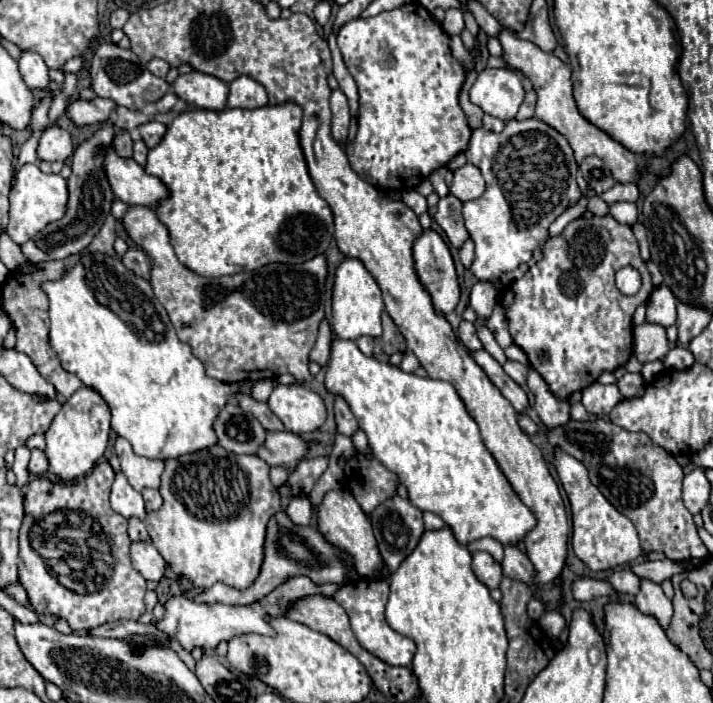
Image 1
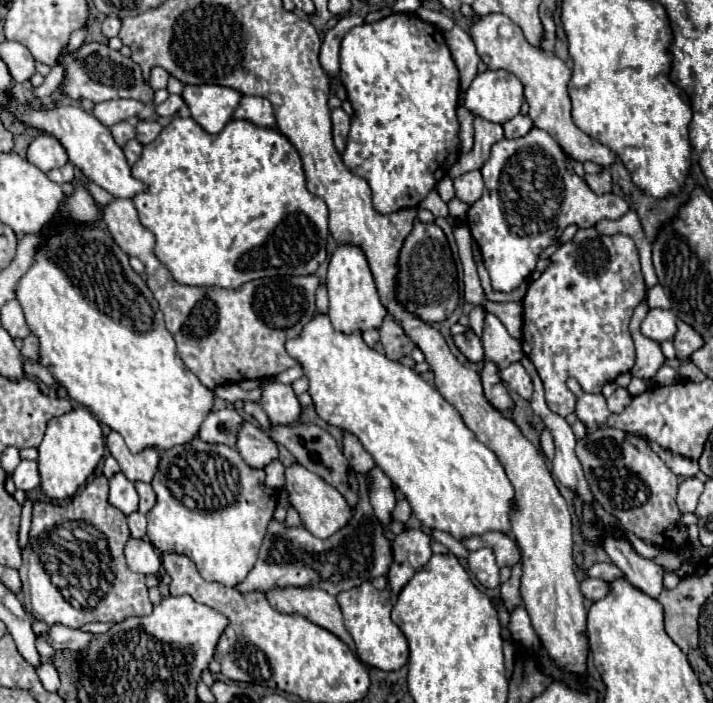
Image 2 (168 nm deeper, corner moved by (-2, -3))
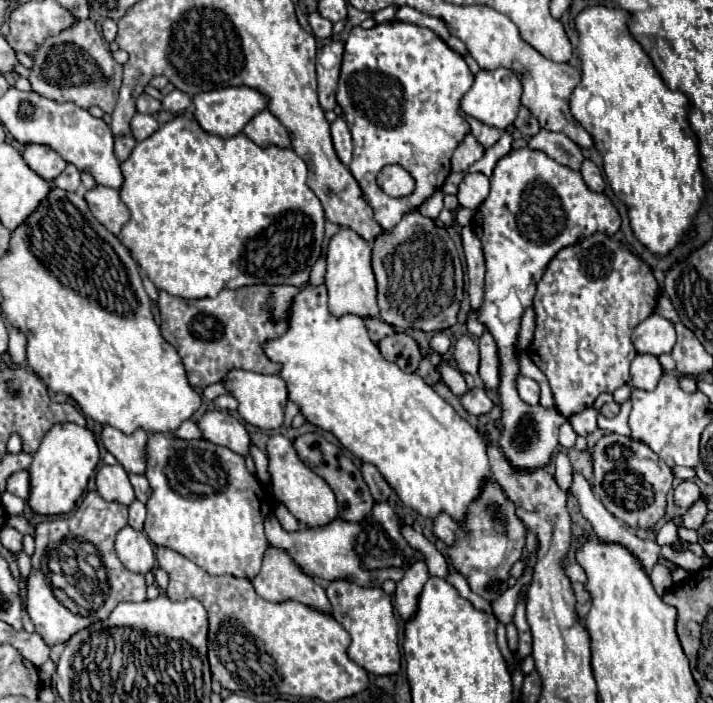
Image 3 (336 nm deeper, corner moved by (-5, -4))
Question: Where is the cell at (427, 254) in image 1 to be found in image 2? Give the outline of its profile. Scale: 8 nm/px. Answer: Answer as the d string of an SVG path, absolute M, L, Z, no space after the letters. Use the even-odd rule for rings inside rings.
M413 221L411 233L405 237L403 247L397 259L397 285L395 299L403 305L405 311L423 319L425 323L445 321L457 307L459 287L457 287L457 269L447 243L445 233L435 223Z

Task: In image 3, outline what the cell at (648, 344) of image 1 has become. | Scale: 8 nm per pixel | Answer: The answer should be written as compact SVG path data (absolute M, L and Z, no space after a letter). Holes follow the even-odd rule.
M638 354L630 366L628 384L632 388L640 388L640 390L654 390L662 374L664 374L664 370L656 356Z

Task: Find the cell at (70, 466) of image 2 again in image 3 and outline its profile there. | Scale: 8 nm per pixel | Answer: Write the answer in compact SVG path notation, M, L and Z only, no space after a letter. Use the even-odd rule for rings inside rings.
M72 422L54 424L46 436L42 438L40 448L34 454L34 462L30 466L30 498L28 504L38 514L66 514L70 512L82 492L86 490L88 478L94 472L100 460L100 450L94 438L94 432L86 426L78 426Z

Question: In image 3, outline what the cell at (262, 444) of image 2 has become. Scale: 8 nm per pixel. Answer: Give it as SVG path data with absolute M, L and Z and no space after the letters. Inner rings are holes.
M218 410L208 412L200 418L198 426L206 440L226 446L244 458L250 456L250 446L252 446L250 434L244 428L244 424L240 420L236 420L232 414L218 412Z

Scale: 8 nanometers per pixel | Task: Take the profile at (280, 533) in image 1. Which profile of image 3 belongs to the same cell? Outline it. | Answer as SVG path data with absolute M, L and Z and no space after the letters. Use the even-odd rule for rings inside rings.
M376 502L372 512L360 524L338 518L326 528L302 528L298 532L286 532L280 526L278 518L270 516L264 522L264 528L272 548L282 548L284 552L288 552L294 564L302 572L308 572L308 576L324 578L330 582L348 580L364 588L378 588L386 580L398 582L416 560L416 552L402 538L396 512L388 502Z

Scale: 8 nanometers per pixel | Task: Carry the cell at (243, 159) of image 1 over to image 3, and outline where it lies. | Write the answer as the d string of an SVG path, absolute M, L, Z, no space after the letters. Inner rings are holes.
M176 116L170 122L166 122L158 132L154 132L150 138L136 144L132 156L126 162L122 162L122 174L124 174L124 186L120 188L120 198L130 210L130 222L122 228L120 240L130 250L138 266L156 284L158 290L166 290L168 294L178 296L178 298L206 298L206 296L212 298L220 290L226 290L226 288L236 290L248 284L292 284L292 286L308 284L310 270L322 254L326 218L324 218L324 208L318 196L306 184L306 176L308 176L306 164L292 148L280 148L274 144L258 146L256 142L248 140L248 136L244 134L236 134L232 138L212 136L204 132L194 118Z

